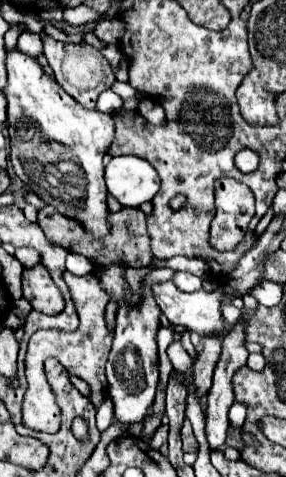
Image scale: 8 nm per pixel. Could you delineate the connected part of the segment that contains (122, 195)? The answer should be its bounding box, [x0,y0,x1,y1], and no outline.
[105,156,159,208]

